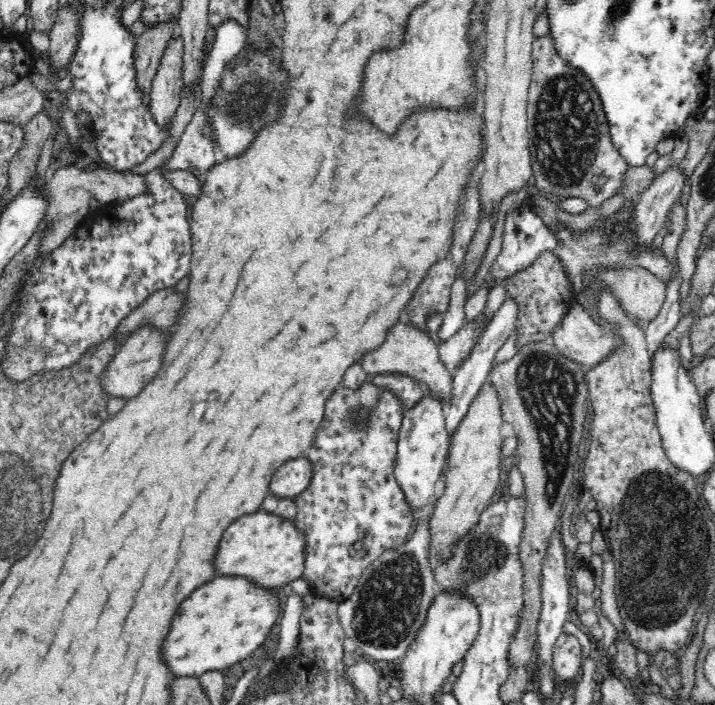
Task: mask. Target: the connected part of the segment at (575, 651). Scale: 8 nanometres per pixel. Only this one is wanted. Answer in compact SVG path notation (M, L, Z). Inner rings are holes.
M562 634L553 648L554 672L560 680L580 677L584 657L578 638L572 634Z

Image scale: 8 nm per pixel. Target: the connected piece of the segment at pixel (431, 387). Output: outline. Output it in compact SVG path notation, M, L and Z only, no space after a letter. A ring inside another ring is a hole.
M398 321L389 328L385 341L377 349L368 351L359 362L371 377L382 373L398 373L410 376L422 382L428 393L449 405L453 391L453 376L440 360L438 342L433 336L418 329L412 323Z

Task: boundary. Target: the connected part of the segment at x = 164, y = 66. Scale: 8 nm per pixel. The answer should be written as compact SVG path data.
M174 35L166 45L148 94L150 112L154 121L170 128L179 107L182 92L182 68L184 68L184 39Z

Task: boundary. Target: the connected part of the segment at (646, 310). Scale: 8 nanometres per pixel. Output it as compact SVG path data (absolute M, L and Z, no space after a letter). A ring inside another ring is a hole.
M642 267L600 269L598 283L610 290L630 318L644 325L656 318L667 296L667 286Z

